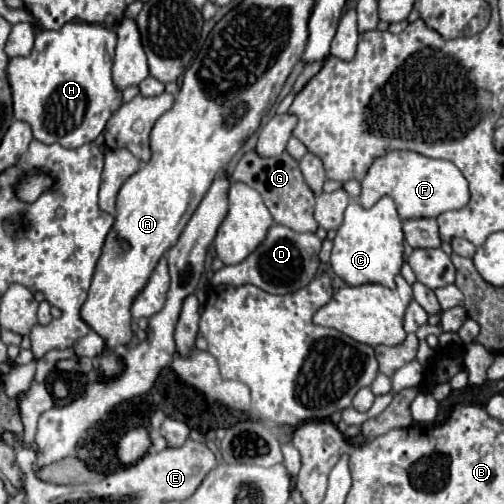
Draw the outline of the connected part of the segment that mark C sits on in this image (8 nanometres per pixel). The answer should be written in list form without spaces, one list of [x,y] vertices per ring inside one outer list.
[[[382,197],[374,207],[362,209],[358,203],[350,203],[344,213],[344,223],[334,237],[334,249],[330,265],[334,273],[348,285],[382,283],[396,287],[394,277],[400,273],[404,263],[404,233],[396,205],[390,197]]]

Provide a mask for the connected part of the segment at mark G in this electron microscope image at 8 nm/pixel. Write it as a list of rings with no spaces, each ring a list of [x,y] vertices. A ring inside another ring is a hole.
[[[248,151],[236,165],[234,173],[232,173],[232,179],[234,181],[240,181],[240,183],[246,183],[250,185],[252,189],[256,189],[266,207],[270,209],[272,217],[274,217],[274,223],[280,223],[280,225],[286,225],[294,231],[316,231],[318,229],[318,223],[314,219],[314,191],[306,185],[304,181],[304,175],[298,167],[298,161],[290,155],[290,153],[282,153],[282,155],[276,155],[276,157],[260,157],[256,151]]]

